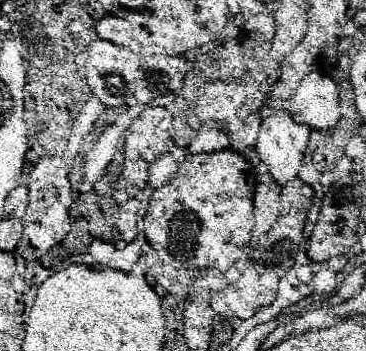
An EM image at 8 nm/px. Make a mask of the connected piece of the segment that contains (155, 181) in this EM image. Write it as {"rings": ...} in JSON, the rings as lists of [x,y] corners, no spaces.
{"rings":[[[163,155],[163,157],[159,157],[155,163],[151,163],[151,169],[149,169],[149,173],[147,173],[147,185],[149,185],[151,189],[163,187],[163,185],[167,185],[167,183],[173,179],[175,171],[177,171],[175,163],[171,163],[167,155]]]}

